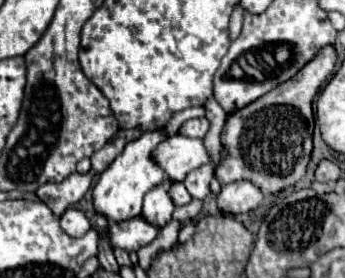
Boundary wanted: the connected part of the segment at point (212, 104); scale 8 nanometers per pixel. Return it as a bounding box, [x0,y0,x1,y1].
[204,97,228,143]

